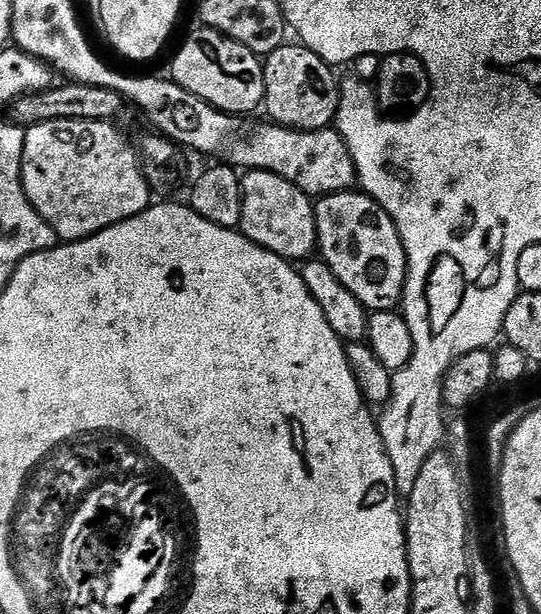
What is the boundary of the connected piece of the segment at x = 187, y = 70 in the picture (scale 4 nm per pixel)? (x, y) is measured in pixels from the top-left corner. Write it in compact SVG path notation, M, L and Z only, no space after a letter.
M197 27L173 57L172 80L191 95L211 103L230 115L253 113L262 108L265 100L265 67L262 58L256 57L243 43L227 39L214 29Z

